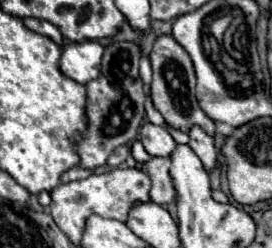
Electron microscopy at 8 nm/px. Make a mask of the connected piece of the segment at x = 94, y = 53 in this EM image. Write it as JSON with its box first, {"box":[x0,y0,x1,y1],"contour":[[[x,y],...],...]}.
{"box":[59,41,103,83],"contour":[[[97,41],[61,45],[59,69],[77,83],[87,83],[99,77],[103,47]]]}

